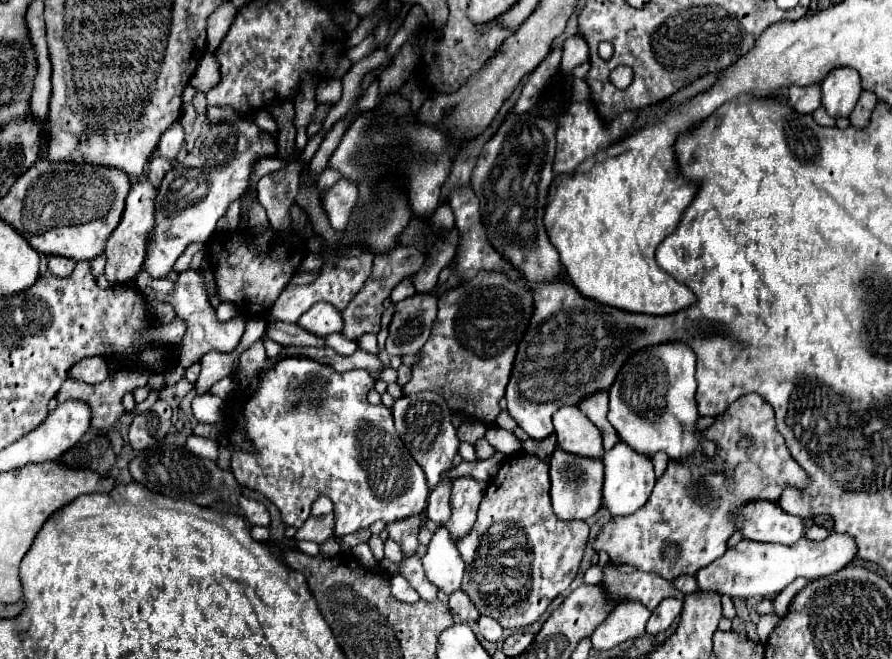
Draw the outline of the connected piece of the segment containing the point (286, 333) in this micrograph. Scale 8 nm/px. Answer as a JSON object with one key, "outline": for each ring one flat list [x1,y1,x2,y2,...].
{"outline":[[271,322,267,326,267,336,275,340,281,346,317,346,325,348,323,336,313,336,311,332,305,332,299,324,287,324,287,322]]}

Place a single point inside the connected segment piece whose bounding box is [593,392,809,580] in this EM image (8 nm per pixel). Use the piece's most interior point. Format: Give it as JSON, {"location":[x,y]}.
{"location":[692,505]}

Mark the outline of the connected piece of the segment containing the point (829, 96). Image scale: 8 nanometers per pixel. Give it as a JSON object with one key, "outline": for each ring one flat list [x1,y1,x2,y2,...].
{"outline":[[837,68,821,82,821,106,831,118,849,118,861,96,861,78,851,68]]}

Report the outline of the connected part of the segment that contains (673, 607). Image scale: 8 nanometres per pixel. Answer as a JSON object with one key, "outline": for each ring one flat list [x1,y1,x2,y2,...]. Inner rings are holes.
{"outline":[[665,598,651,614,649,622,647,622,647,628,645,632,647,634,659,634,663,630,667,630,673,620,681,614,681,608,683,608,683,600,677,600,677,598]]}

